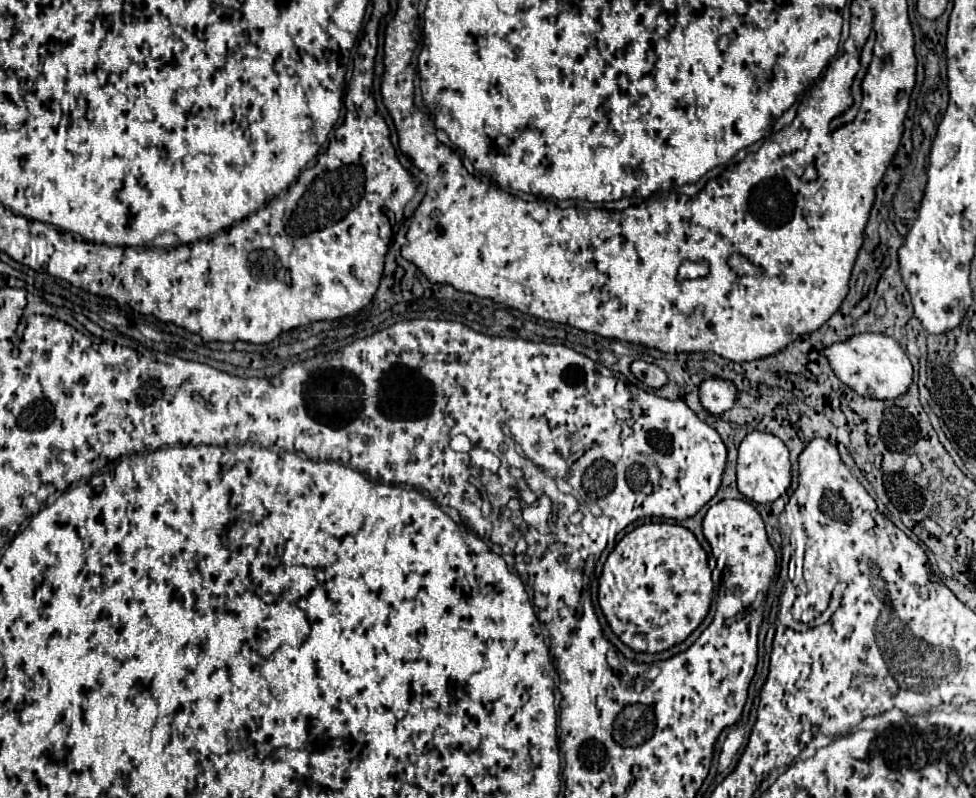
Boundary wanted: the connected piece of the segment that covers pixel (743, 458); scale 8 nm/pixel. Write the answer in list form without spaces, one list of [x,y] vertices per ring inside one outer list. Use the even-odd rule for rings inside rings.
[[[749,432],[741,446],[737,456],[737,486],[743,496],[747,496],[753,502],[769,504],[775,502],[779,496],[785,494],[785,490],[791,484],[791,464],[789,464],[789,450],[787,446],[773,434],[767,432]]]

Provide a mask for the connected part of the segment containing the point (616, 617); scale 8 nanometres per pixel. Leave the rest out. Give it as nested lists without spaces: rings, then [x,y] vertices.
[[[651,522],[637,526],[613,548],[599,577],[599,604],[611,630],[635,652],[661,652],[683,642],[707,616],[713,598],[707,554],[691,530],[679,524]]]

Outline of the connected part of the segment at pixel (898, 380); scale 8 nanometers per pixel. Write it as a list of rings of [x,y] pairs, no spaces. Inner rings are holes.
[[[855,334],[845,342],[835,342],[823,350],[837,378],[861,396],[891,400],[905,394],[913,380],[913,366],[897,340],[885,334]]]

